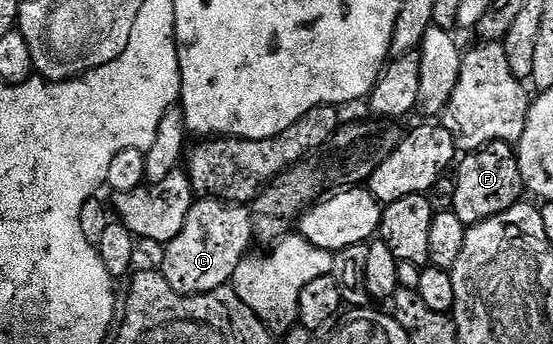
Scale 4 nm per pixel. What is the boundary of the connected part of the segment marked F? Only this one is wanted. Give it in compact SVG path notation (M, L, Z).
M493 141L491 145L485 145L475 153L465 154L457 162L457 169L458 173L454 177L456 199L452 211L467 227L492 219L523 200L524 186L518 166L518 154L509 141Z

